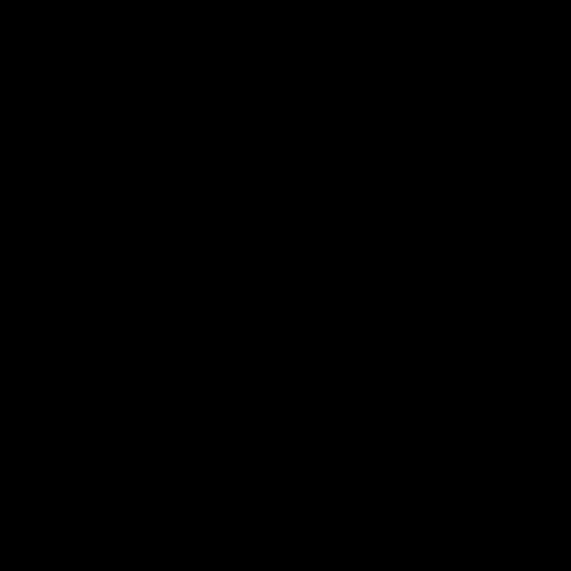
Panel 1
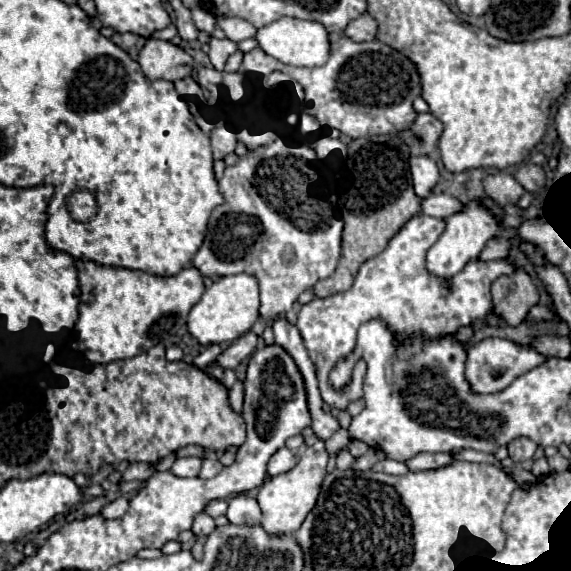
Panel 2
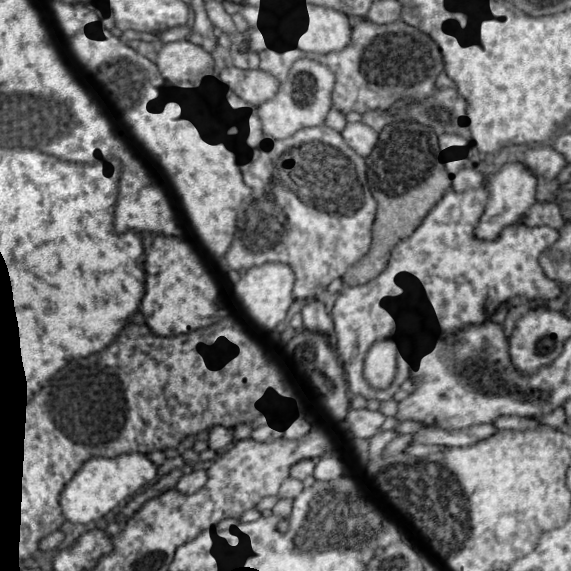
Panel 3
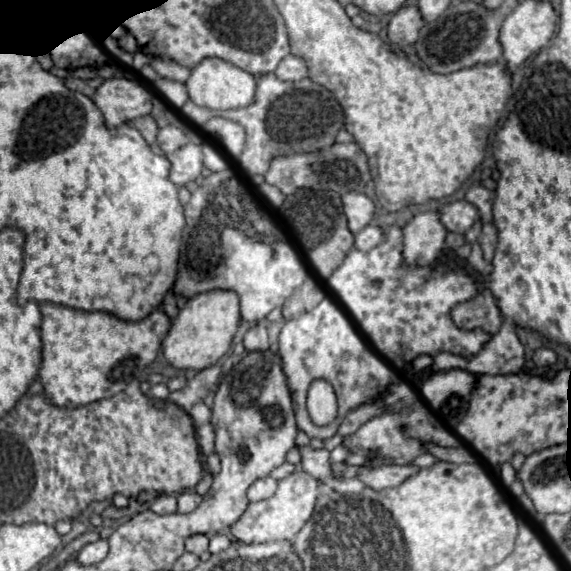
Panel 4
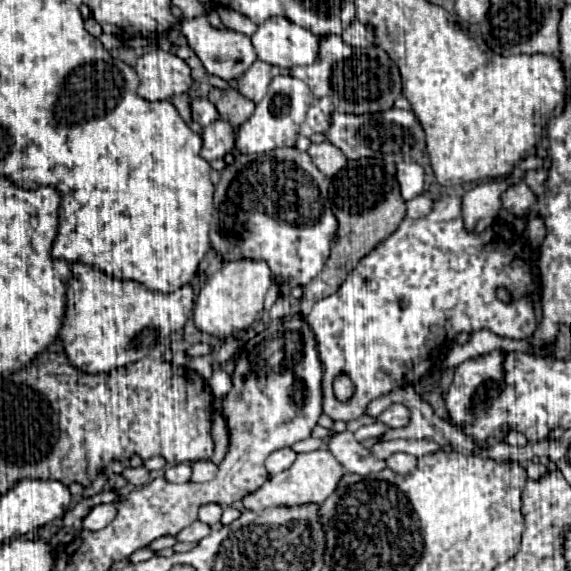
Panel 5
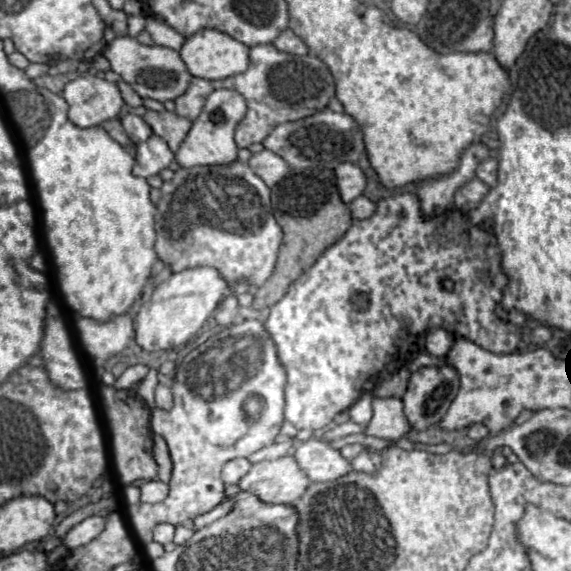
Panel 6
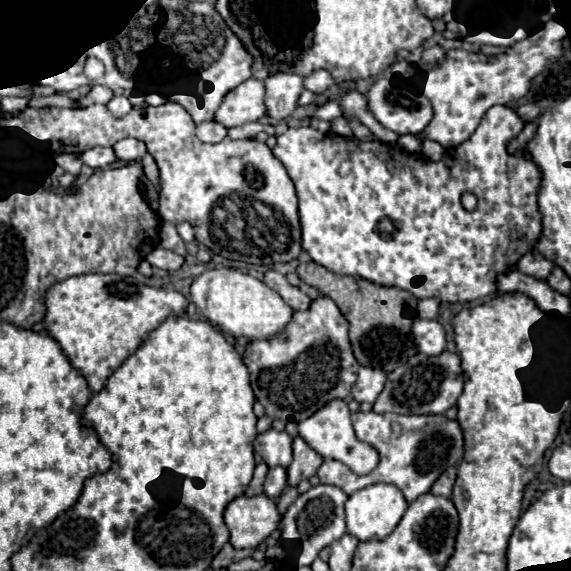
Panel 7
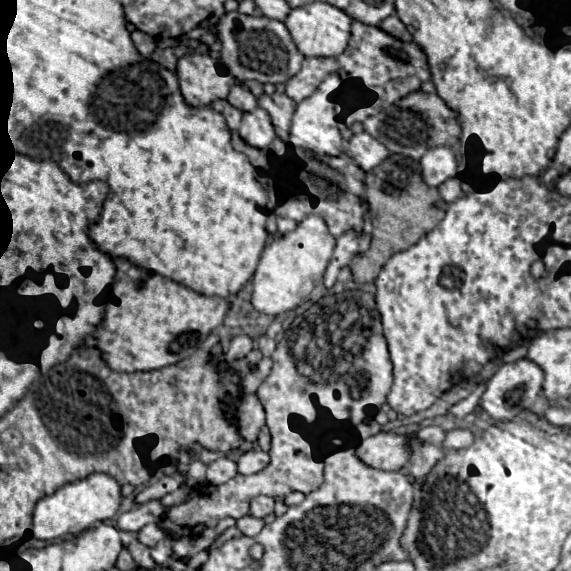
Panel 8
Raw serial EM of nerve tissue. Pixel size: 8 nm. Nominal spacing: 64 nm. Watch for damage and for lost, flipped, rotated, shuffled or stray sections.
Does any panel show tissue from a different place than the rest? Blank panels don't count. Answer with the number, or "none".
none

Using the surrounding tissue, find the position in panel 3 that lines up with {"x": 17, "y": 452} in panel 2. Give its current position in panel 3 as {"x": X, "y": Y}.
{"x": 91, "y": 432}

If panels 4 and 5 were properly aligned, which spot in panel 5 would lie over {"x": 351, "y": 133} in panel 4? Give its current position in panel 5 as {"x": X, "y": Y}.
{"x": 414, "y": 101}

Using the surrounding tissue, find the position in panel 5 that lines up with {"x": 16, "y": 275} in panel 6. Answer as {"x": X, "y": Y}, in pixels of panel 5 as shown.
{"x": 37, "y": 260}

